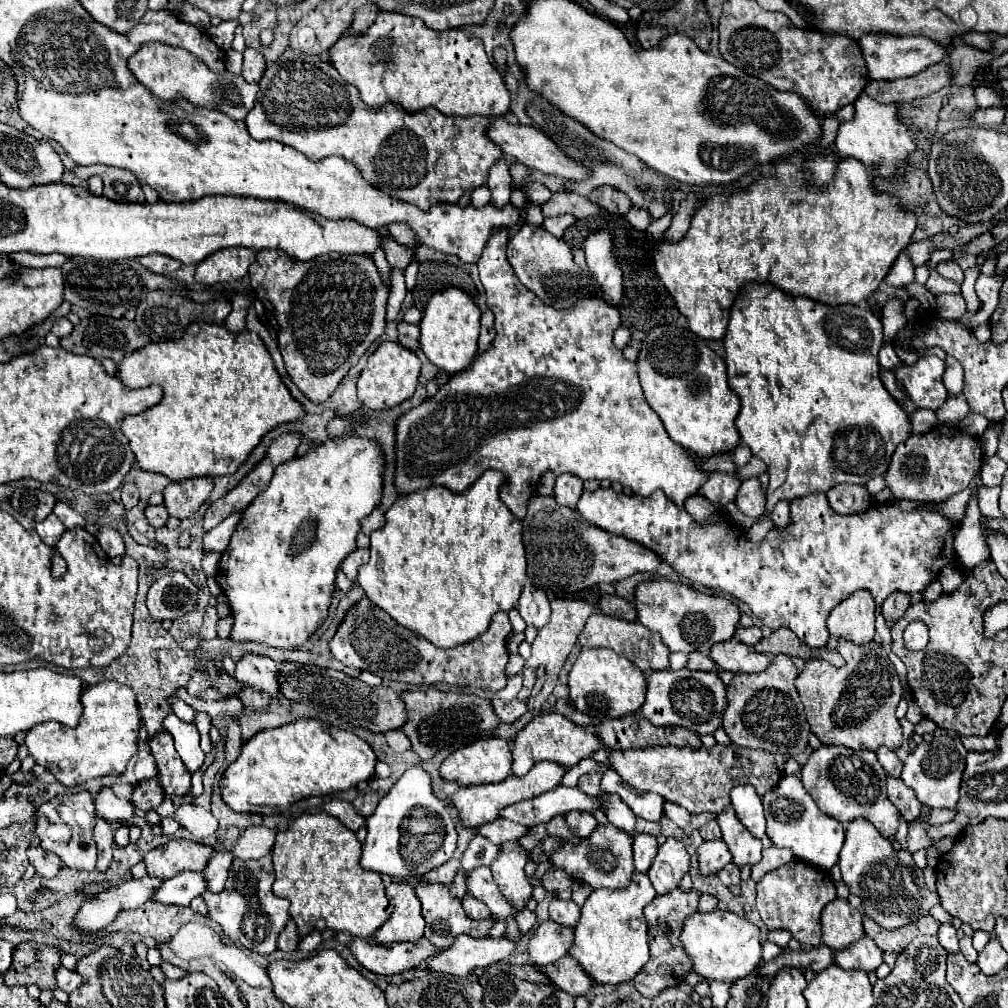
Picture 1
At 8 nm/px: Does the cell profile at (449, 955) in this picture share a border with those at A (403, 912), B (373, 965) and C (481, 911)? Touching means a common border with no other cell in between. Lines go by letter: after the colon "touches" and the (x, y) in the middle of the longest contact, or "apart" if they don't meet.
A: apart
B: touches (432, 957)
C: apart

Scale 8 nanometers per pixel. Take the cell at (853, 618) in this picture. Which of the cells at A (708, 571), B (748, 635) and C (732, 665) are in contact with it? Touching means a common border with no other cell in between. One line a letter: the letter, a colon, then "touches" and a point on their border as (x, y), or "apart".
A: touches (845, 599)
B: apart
C: apart

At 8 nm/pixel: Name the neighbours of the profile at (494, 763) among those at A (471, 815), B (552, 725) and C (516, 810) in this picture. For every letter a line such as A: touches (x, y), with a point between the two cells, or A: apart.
A: touches (487, 782)
B: touches (511, 757)
C: apart

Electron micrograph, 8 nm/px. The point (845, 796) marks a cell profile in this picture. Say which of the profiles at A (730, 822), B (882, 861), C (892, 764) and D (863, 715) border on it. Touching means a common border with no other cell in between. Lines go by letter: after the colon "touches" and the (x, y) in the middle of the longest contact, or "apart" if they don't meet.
A: apart
B: touches (871, 823)
C: touches (880, 764)
D: touches (849, 747)

